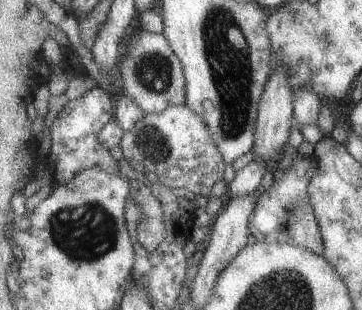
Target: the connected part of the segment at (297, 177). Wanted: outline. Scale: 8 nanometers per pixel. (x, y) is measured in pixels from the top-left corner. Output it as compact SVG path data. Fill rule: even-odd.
M295 157L284 167L284 177L266 190L255 205L251 215L252 235L260 242L290 244L312 250L322 256L325 252L325 239L321 233L319 219L309 196L309 185L319 171L319 160L313 157Z

